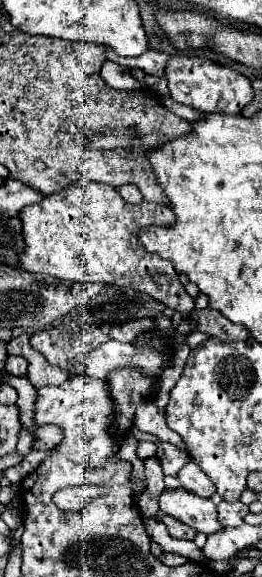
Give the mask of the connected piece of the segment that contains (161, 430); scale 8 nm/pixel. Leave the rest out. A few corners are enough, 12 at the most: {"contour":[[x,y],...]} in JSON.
{"contour":[[145,402],[135,410],[133,424],[141,432],[183,446],[159,414],[155,402]]}

